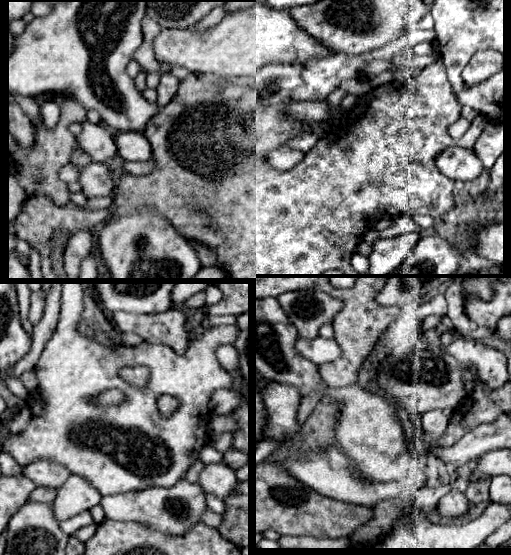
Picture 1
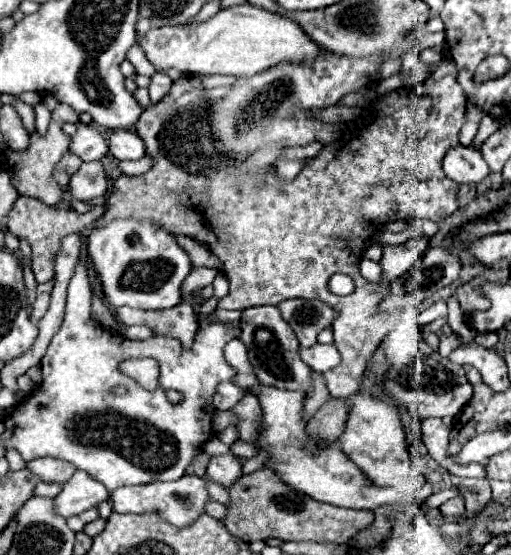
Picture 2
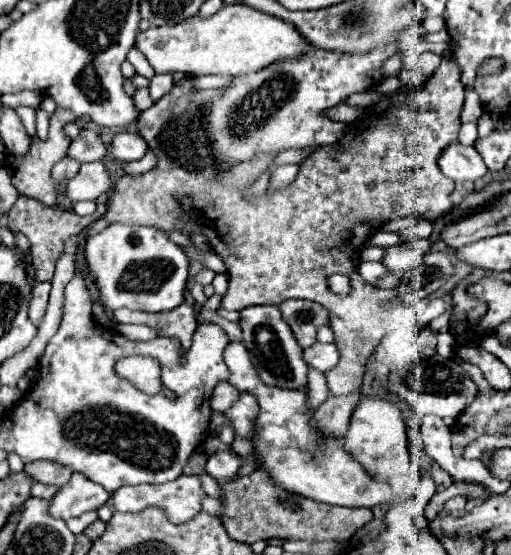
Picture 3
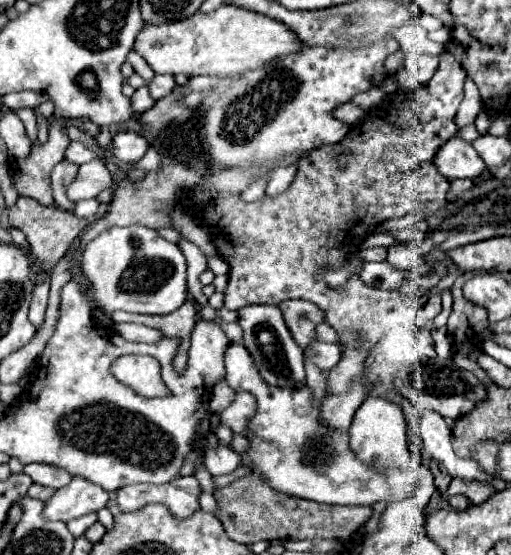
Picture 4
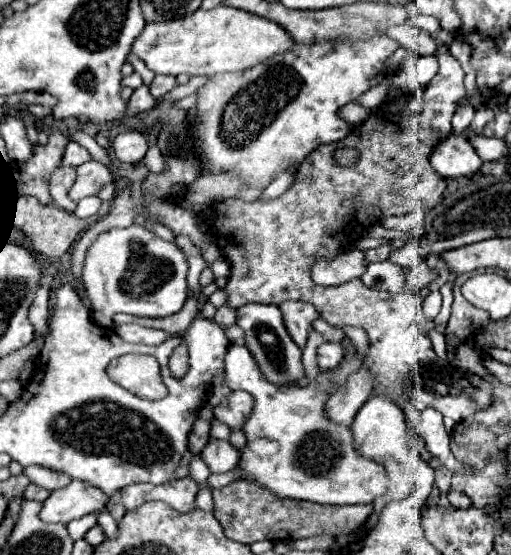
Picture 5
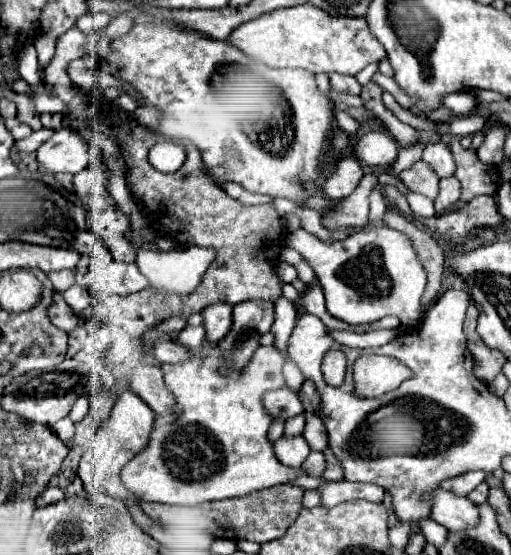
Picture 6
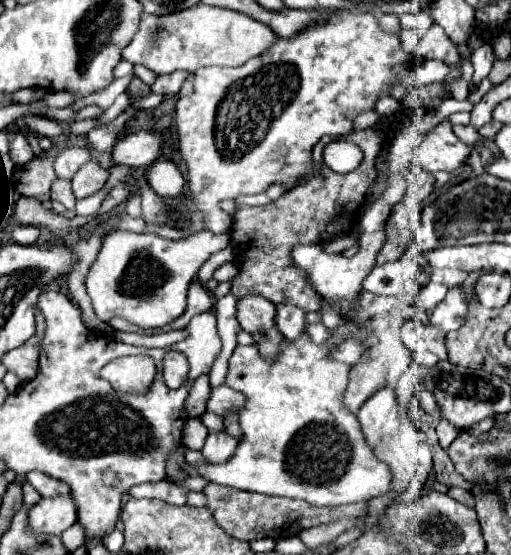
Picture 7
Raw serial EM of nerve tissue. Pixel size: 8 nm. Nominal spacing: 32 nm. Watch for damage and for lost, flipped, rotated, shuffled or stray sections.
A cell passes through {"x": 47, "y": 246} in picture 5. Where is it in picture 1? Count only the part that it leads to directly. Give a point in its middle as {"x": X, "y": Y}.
{"x": 41, "y": 217}

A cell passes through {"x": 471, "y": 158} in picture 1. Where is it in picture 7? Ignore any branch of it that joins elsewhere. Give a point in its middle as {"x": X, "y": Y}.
{"x": 442, "y": 151}

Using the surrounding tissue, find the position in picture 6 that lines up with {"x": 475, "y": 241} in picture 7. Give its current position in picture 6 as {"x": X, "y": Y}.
{"x": 35, "y": 241}

